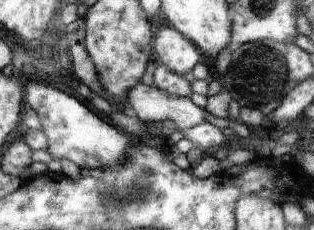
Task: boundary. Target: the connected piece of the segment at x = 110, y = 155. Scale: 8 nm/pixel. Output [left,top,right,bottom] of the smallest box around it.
[28,84,126,168]

